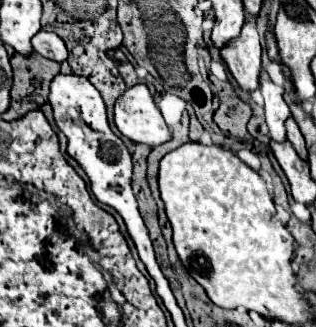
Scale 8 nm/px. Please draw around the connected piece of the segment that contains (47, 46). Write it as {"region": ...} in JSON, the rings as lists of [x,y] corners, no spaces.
{"region":[[[41,30],[31,42],[35,46],[35,52],[41,54],[43,58],[49,58],[49,60],[55,60],[55,62],[63,62],[69,56],[63,40],[55,32]]]}

